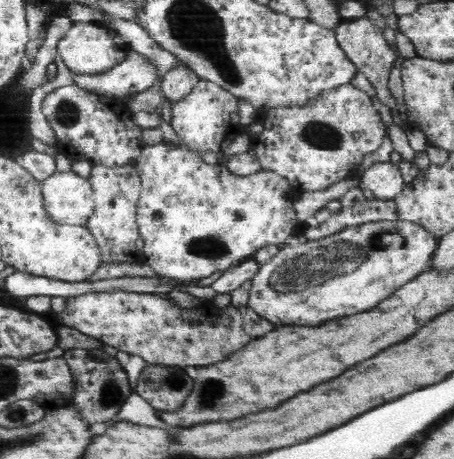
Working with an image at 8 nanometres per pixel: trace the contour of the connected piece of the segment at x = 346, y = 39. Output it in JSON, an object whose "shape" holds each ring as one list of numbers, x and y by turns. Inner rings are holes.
{"shape":[[363,16,361,18,342,21,335,29,335,35,337,41,340,43,340,47,344,49,345,54,348,55,348,58,359,68,359,71,367,77,368,81,371,82,371,85,375,87,374,89,385,89,385,93,389,95,387,91,387,79,389,79,391,68,396,60,395,51,391,48,391,45,388,44,388,41,385,39,384,31,377,27,368,17]]}

